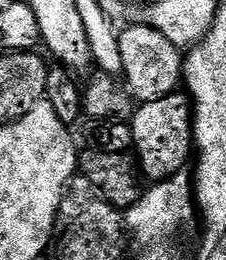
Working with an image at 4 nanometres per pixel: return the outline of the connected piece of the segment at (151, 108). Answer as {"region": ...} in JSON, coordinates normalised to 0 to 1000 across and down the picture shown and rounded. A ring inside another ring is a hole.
{"region":[[[779,350],[690,388],[628,392],[571,477],[597,538],[588,588],[655,700],[726,696],[832,646],[827,615],[854,604],[854,392],[823,354]]]}

